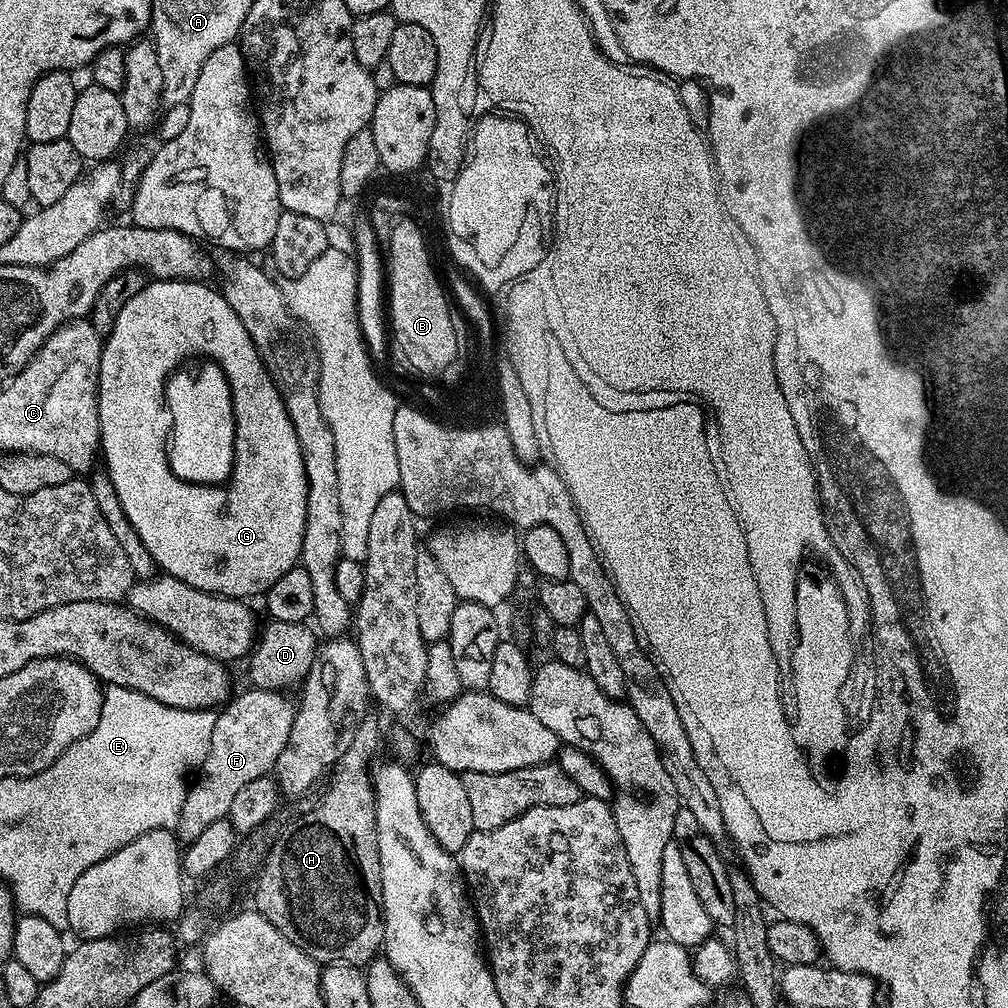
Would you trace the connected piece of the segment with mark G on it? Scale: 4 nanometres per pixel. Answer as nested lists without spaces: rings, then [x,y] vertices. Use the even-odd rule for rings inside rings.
[[[153,279],[151,282],[145,283],[142,290],[138,290],[138,294],[134,294],[134,298],[130,298],[130,302],[126,302],[126,306],[122,306],[122,314],[118,314],[118,322],[114,324],[114,330],[106,334],[106,339],[103,341],[100,349],[100,377],[96,379],[96,397],[98,398],[98,418],[100,419],[100,452],[102,453],[102,464],[107,469],[110,480],[114,484],[114,490],[118,492],[118,499],[122,504],[122,509],[125,510],[125,516],[130,520],[131,526],[138,532],[138,538],[142,540],[144,546],[149,550],[153,562],[156,564],[157,569],[165,576],[173,576],[182,582],[186,582],[186,586],[194,586],[198,590],[206,590],[213,592],[219,596],[235,596],[237,598],[249,598],[248,596],[259,597],[261,594],[267,592],[268,588],[278,578],[282,578],[282,574],[286,574],[286,570],[297,567],[300,562],[300,551],[302,550],[302,534],[306,526],[306,494],[308,493],[308,483],[306,482],[306,466],[302,458],[302,450],[298,442],[298,434],[294,434],[294,426],[290,422],[290,414],[286,410],[286,406],[282,402],[282,394],[278,390],[278,386],[273,382],[272,375],[266,370],[266,366],[262,362],[262,358],[258,354],[258,350],[254,346],[254,342],[248,336],[246,326],[242,326],[242,322],[238,318],[238,314],[234,314],[234,310],[230,310],[230,306],[226,302],[223,291],[212,288],[207,288],[207,283],[197,282],[194,280],[158,280]],[[191,356],[198,356],[196,358],[203,358],[205,361],[212,361],[224,372],[225,377],[228,379],[229,390],[232,392],[232,406],[233,406],[233,425],[236,428],[236,453],[233,462],[231,476],[228,477],[226,483],[221,486],[219,484],[208,484],[208,476],[214,474],[211,466],[202,466],[201,468],[172,468],[172,460],[168,457],[168,435],[172,432],[174,421],[171,418],[171,412],[168,409],[168,400],[166,399],[166,389],[170,384],[170,377],[177,369],[181,367]]]

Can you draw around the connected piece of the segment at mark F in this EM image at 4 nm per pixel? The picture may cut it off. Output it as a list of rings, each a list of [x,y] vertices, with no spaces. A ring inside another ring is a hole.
[[[249,687],[248,692],[233,695],[216,712],[214,734],[210,734],[210,750],[200,763],[198,775],[191,781],[178,825],[181,841],[191,842],[214,822],[225,819],[234,798],[254,778],[269,775],[278,762],[278,754],[286,750],[290,726],[294,726],[296,709],[283,691]]]

